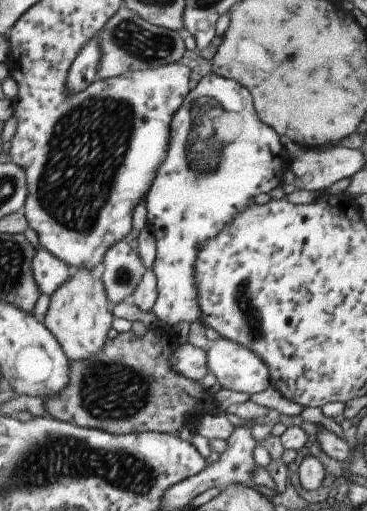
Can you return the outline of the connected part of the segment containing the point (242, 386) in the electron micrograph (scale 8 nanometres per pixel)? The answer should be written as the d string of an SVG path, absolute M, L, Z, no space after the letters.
M222 338L209 343L206 351L208 369L219 381L221 388L237 392L245 392L250 396L266 391L270 386L270 372L265 361L251 349L239 343Z

